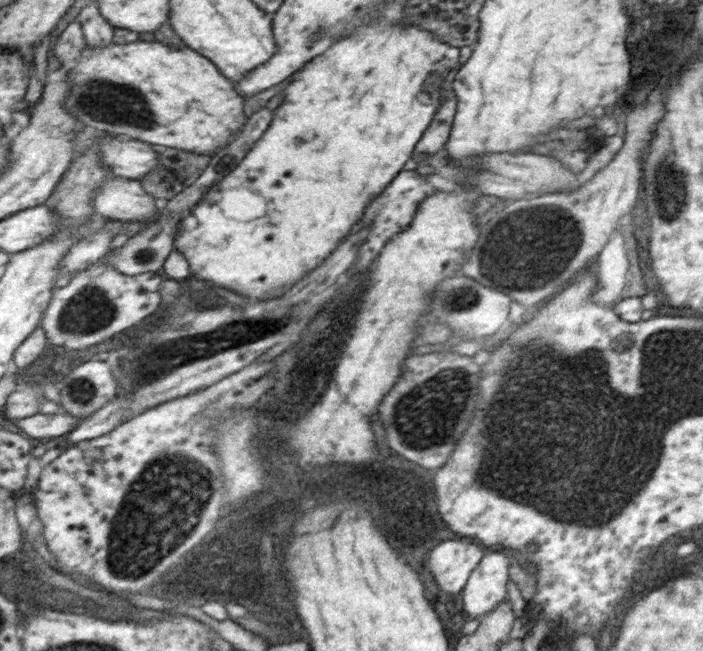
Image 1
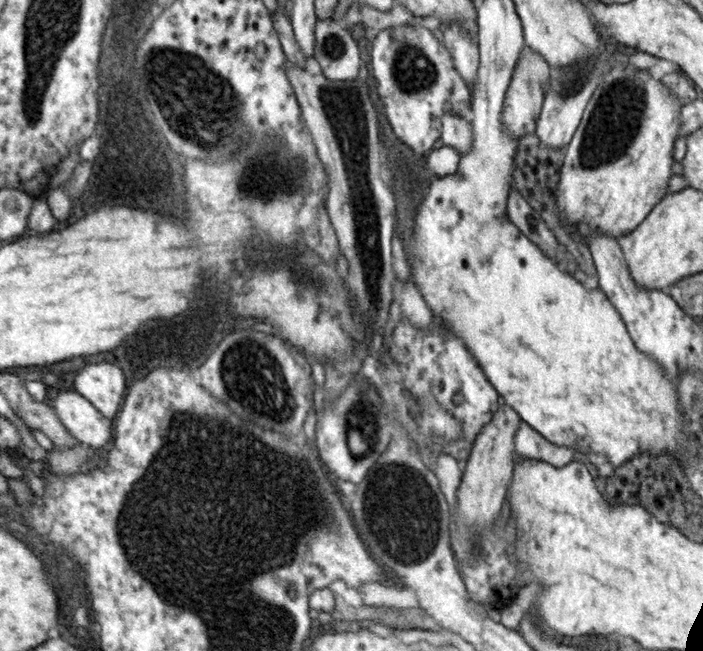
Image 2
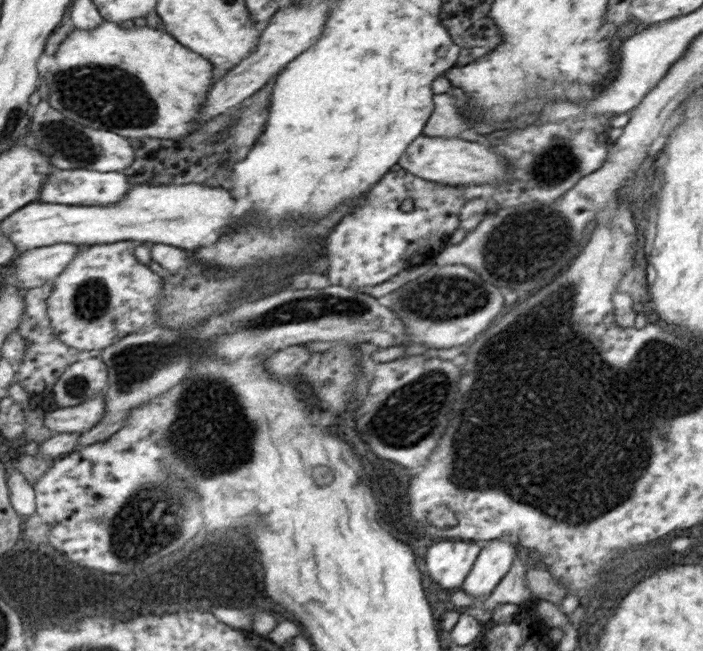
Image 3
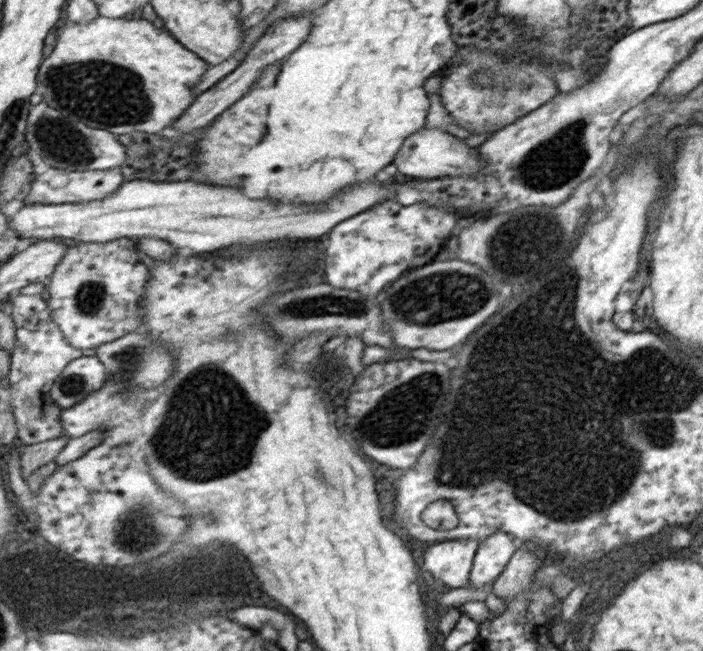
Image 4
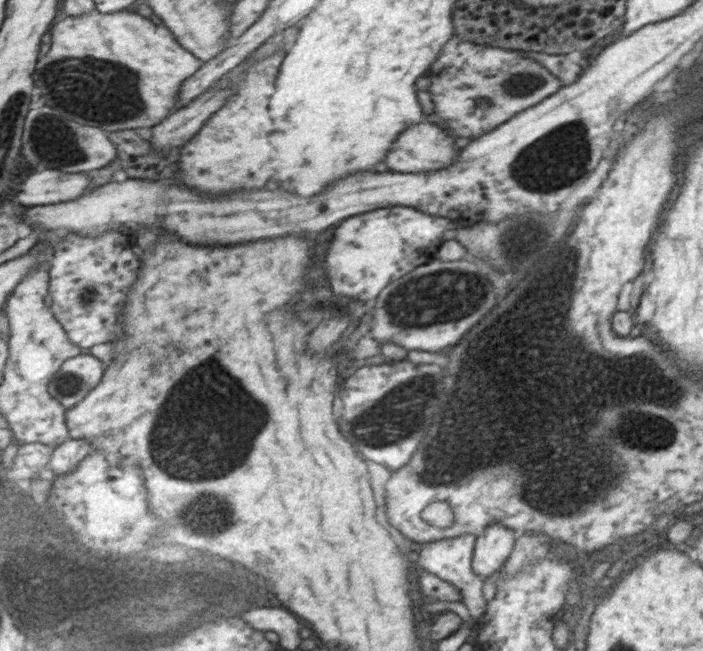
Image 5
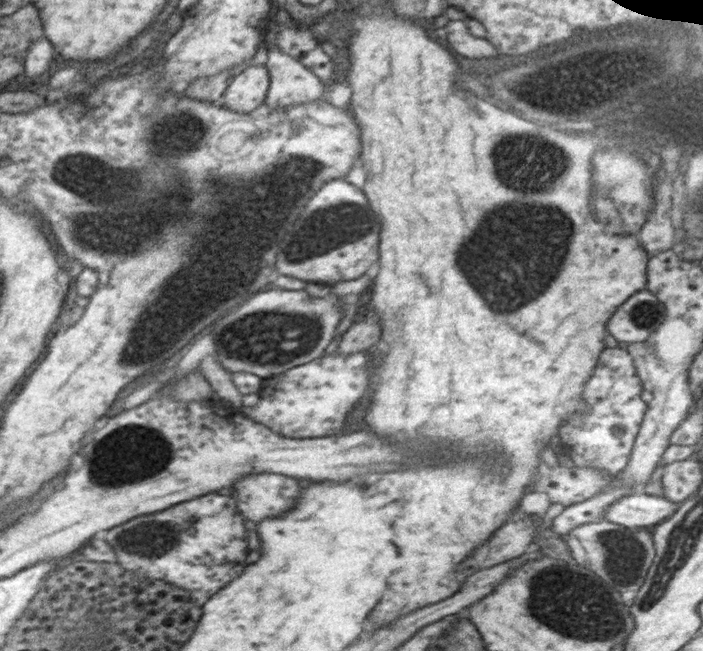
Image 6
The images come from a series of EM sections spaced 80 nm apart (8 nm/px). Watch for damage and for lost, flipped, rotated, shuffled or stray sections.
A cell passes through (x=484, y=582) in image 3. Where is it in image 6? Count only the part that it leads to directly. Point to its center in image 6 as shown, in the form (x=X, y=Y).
(x=246, y=90)

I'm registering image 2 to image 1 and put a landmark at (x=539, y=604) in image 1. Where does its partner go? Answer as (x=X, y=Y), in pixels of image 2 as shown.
(x=47, y=466)

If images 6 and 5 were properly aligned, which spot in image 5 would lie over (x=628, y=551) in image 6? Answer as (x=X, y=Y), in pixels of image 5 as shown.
(x=43, y=147)

